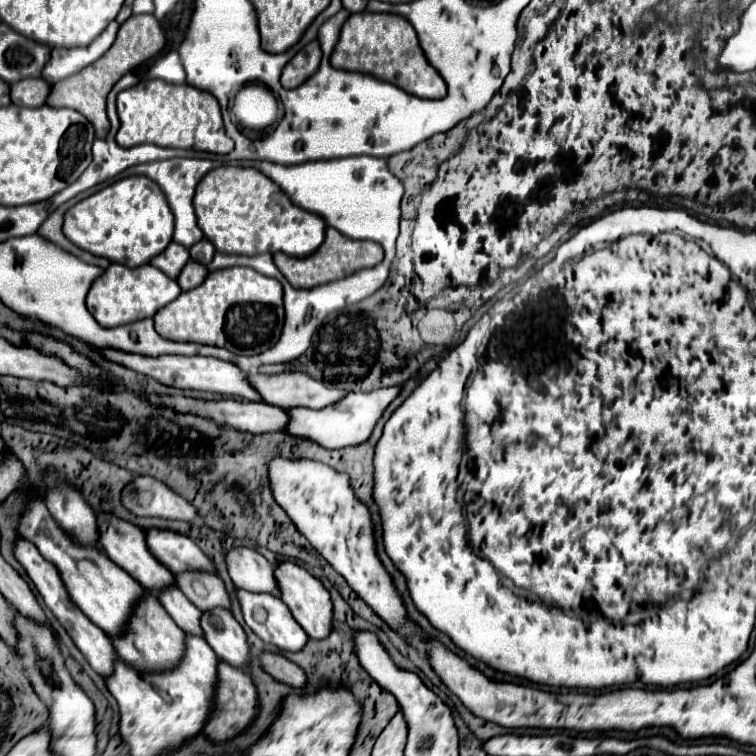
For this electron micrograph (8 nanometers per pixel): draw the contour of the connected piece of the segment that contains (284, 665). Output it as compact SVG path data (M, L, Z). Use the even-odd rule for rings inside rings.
M263 651L261 657L259 657L259 663L271 677L275 677L277 681L283 681L291 687L303 687L305 681L307 681L303 669L299 665L287 661L283 655Z

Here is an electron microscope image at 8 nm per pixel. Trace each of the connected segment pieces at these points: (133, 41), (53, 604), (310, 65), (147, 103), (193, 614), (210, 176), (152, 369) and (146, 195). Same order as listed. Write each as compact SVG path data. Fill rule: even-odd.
M133 15L133 17L129 17L121 25L121 29L117 33L117 39L111 45L111 49L101 59L87 65L83 71L79 71L79 73L75 73L75 75L71 75L71 77L67 77L67 79L53 85L51 95L47 99L47 105L51 105L51 107L69 107L69 109L79 111L95 127L95 135L103 139L103 135L107 135L107 131L109 131L105 101L107 101L107 95L109 95L111 87L125 73L129 73L135 67L139 67L141 63L153 59L163 49L163 45L165 45L165 35L163 35L163 29L161 29L159 21L153 15Z
M27 539L15 541L13 555L15 555L15 559L21 563L21 567L27 571L29 579L31 579L33 585L37 587L37 591L39 591L39 595L43 597L45 605L47 605L47 607L51 609L51 613L57 617L57 621L61 623L61 627L69 633L69 637L73 639L73 643L77 645L77 649L85 655L85 659L89 661L89 665L91 665L101 677L109 675L109 671L113 671L113 663L115 663L115 659L117 659L115 649L111 647L111 639L107 637L107 633L105 633L103 629L99 629L95 623L91 623L91 621L81 613L81 609L71 601L67 589L63 587L63 581L59 579L59 571L55 569L55 565L47 563L47 561L39 555L37 547L35 547L33 543L29 543Z
M311 41L305 51L299 51L283 69L281 75L281 85L285 89L295 89L299 87L311 73L317 71L321 61L321 49L319 41Z
M161 79L137 83L119 93L117 113L121 119L121 129L117 133L119 147L153 143L157 147L211 151L223 155L233 151L233 141L225 135L223 129L223 119L217 99L211 93L199 91L197 87L191 87L187 83L173 85Z
M165 587L157 591L159 603L165 607L165 611L175 619L175 623L185 631L203 637L203 631L199 631L199 619L201 611L177 589L177 587Z
M217 167L211 169L195 191L195 215L199 229L221 253L257 255L285 253L307 257L319 249L325 239L325 221L291 203L285 191L257 169Z
M97 349L101 357L107 361L113 361L117 365L129 367L137 373L143 373L147 377L153 377L155 381L177 387L177 389L197 389L197 391L211 391L211 393L221 393L221 395L237 395L245 401L263 401L259 393L247 383L247 373L235 367L233 363L215 359L215 357L185 357L185 355L159 355L159 357L147 357L139 353L127 353L119 349Z
M133 175L73 205L65 215L63 233L77 247L93 255L139 267L149 263L173 241L173 213L155 181L145 175Z

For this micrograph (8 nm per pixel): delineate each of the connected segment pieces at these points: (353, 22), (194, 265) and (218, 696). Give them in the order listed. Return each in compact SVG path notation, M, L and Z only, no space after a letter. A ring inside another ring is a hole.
M369 11L353 13L341 29L339 43L335 45L335 51L331 55L331 65L335 69L347 69L347 71L373 75L375 79L393 83L415 97L443 99L447 95L447 85L443 77L427 63L423 51L417 45L419 45L417 33L405 17L395 15L395 13L369 13ZM395 45L415 45L415 49L403 51L399 61L393 61L395 53L391 51L395 49Z
M189 261L189 263L183 267L177 283L181 285L183 291L191 291L191 289L195 289L197 285L201 285L205 277L207 277L207 267L201 265L201 263L197 263L197 261Z
M219 659L213 709L209 713L209 719L207 719L205 727L203 727L203 731L213 741L221 741L221 739L225 741L225 739L235 737L255 717L255 713L257 713L255 699L257 699L257 691L255 691L255 685L253 685L251 677L243 669L237 669L237 667L229 665L229 663L225 663L223 659Z

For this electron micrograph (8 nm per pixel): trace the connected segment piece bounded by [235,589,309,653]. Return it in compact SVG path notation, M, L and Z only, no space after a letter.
M235 589L237 601L241 605L241 613L245 623L265 641L281 651L301 651L307 643L307 633L295 623L287 605L267 593L251 593L243 589Z

